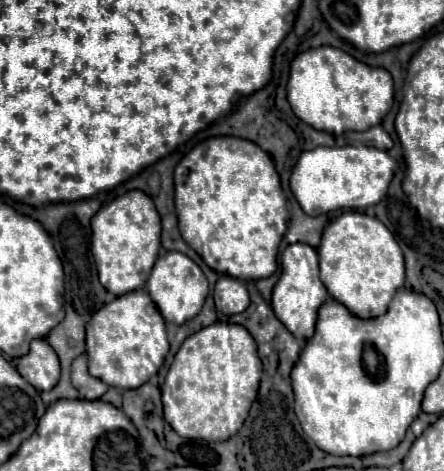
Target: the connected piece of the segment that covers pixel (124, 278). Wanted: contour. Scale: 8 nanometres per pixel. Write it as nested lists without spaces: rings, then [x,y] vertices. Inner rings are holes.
[[[140,190],[126,192],[124,196],[106,204],[92,218],[92,254],[98,268],[102,286],[114,296],[128,294],[146,284],[148,274],[160,250],[160,216],[154,202]]]

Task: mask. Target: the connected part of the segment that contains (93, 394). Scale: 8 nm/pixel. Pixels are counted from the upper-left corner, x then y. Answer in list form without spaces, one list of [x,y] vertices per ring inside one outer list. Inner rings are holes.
[[[86,354],[78,356],[72,364],[72,384],[80,392],[82,400],[98,400],[108,390],[108,384],[90,376]]]

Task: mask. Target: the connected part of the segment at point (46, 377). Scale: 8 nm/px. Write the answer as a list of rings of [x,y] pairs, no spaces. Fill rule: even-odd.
[[[34,340],[30,344],[30,352],[18,358],[18,372],[20,376],[36,386],[36,390],[46,392],[58,384],[60,378],[60,362],[56,352],[46,340]]]

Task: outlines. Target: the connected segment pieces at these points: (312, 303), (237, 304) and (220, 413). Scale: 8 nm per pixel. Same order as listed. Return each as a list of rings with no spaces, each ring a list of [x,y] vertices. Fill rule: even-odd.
[[[290,244],[282,252],[282,276],[272,292],[272,308],[278,320],[292,332],[296,338],[312,338],[318,318],[318,308],[326,302],[328,292],[318,276],[318,254],[308,244]]]
[[[220,276],[214,288],[214,302],[216,302],[216,310],[226,316],[244,312],[250,304],[246,284],[232,276]]]
[[[214,322],[184,340],[162,386],[164,418],[188,440],[224,442],[240,430],[256,400],[262,376],[256,342],[240,324]]]

